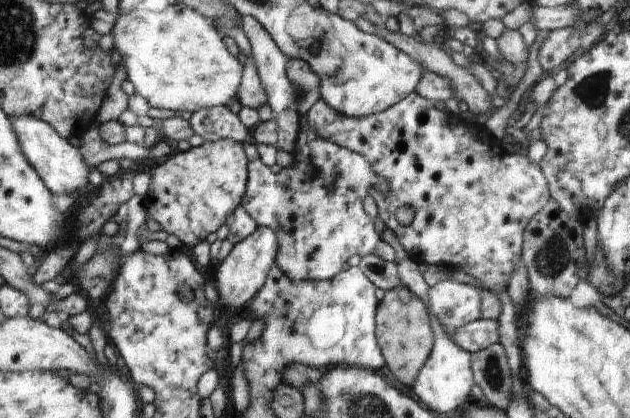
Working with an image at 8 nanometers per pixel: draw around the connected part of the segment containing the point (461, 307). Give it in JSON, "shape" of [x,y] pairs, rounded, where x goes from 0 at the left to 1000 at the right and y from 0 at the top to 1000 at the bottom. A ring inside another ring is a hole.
{"shape":[[[714,667],[681,689],[686,746],[703,785],[729,787],[763,758],[763,696],[754,682],[729,679]]]}

